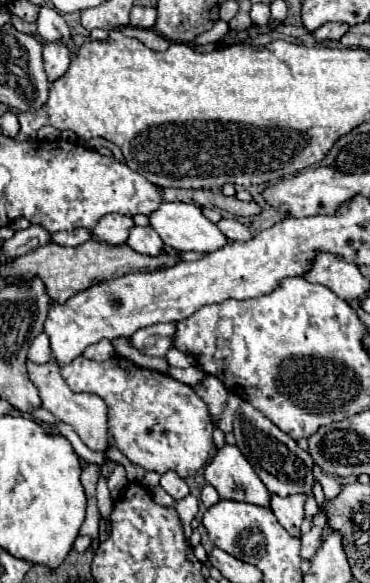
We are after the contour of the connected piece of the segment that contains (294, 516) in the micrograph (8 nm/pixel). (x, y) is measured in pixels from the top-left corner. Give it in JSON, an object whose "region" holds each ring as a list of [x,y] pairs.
{"region":[[[292,494],[286,498],[272,496],[270,500],[270,508],[278,518],[280,526],[286,528],[288,534],[296,538],[300,538],[300,524],[304,520],[304,502],[306,502],[304,494]]]}

